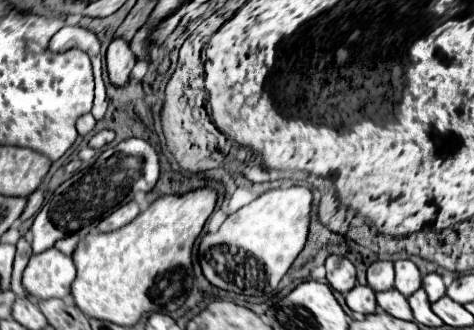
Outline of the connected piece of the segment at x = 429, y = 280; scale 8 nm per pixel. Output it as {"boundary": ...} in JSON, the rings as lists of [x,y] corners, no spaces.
{"boundary":[[[428,274],[428,276],[424,276],[424,284],[422,286],[428,292],[430,302],[436,302],[442,296],[446,296],[446,284],[444,284],[444,280],[442,280],[440,274]]]}

